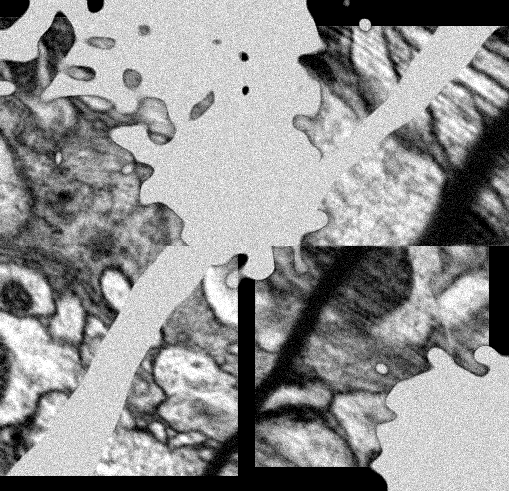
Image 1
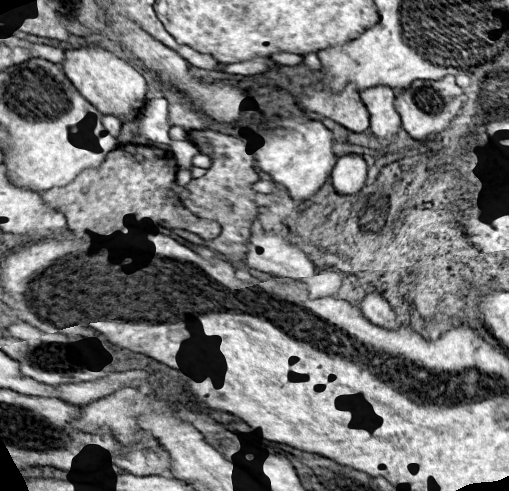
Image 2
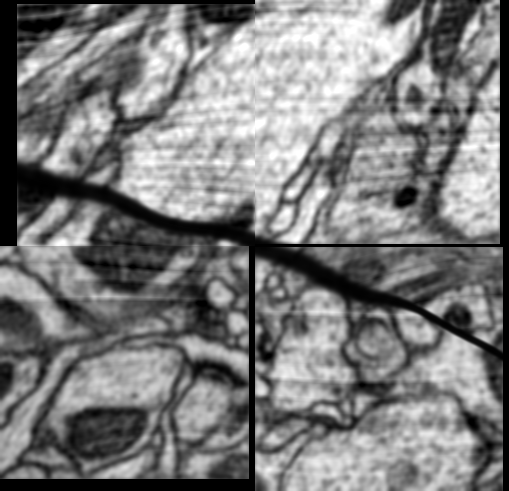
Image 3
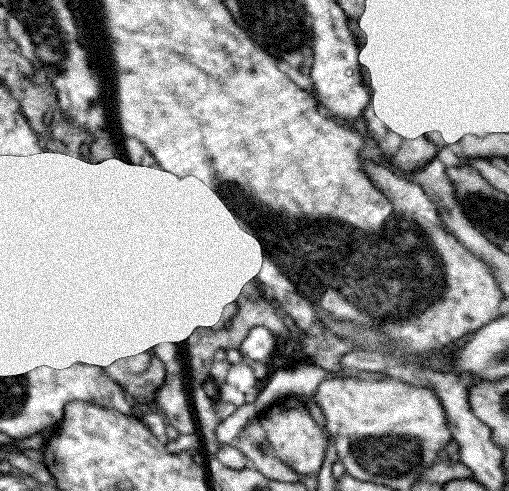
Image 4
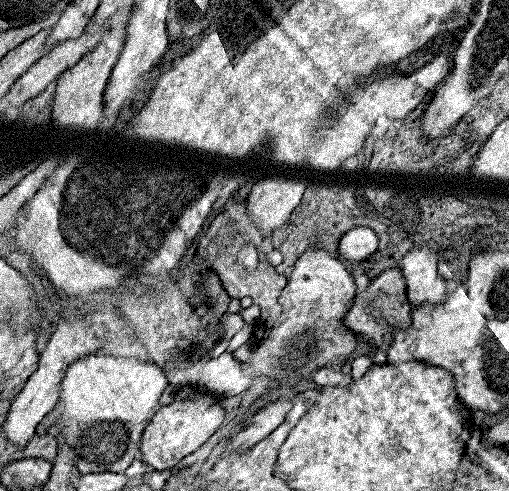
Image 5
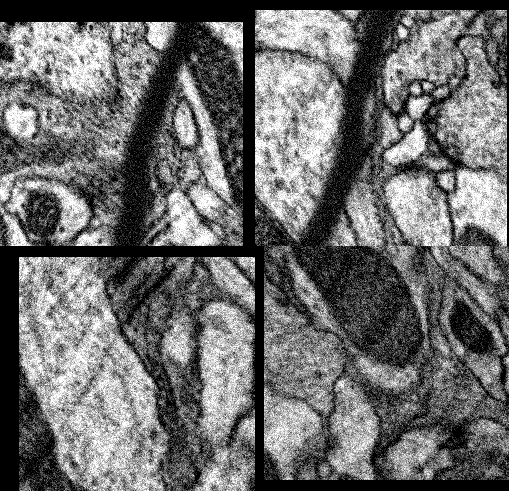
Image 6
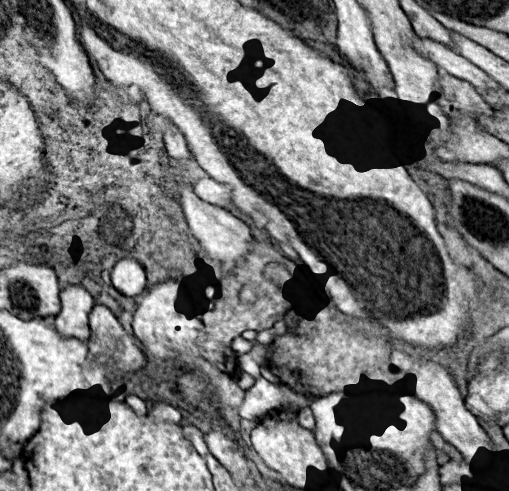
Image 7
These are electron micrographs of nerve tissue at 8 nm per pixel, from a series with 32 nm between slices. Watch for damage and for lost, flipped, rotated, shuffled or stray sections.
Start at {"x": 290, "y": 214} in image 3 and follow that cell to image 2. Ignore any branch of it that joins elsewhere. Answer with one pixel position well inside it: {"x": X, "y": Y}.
{"x": 323, "y": 284}

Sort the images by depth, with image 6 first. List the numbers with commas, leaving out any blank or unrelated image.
6, 2, 7, 5, 1, 4, 3

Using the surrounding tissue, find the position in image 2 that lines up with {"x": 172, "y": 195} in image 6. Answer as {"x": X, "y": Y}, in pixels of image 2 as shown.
{"x": 308, "y": 268}

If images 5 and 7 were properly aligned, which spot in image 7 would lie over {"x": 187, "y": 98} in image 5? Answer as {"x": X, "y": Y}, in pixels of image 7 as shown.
{"x": 314, "y": 94}

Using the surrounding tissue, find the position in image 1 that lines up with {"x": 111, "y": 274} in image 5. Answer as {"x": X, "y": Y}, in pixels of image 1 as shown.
{"x": 373, "y": 322}

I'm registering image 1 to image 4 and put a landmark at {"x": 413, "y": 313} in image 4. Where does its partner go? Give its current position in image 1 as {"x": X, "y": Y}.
{"x": 386, "y": 315}

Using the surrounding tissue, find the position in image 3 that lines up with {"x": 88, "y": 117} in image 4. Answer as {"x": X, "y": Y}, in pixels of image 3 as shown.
{"x": 419, "y": 109}

